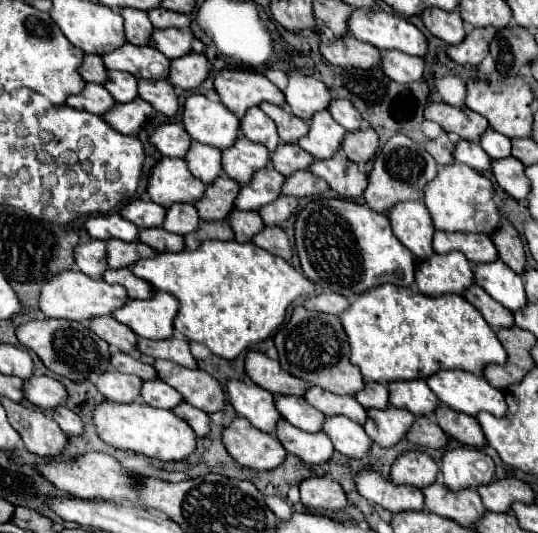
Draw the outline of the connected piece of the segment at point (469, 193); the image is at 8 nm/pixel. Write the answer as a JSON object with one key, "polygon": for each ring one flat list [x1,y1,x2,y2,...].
{"polygon":[[451,162,437,168,437,176,425,184,423,202,431,214,433,226,443,232,483,232,491,234,499,222,501,214,493,200,493,186,489,178,475,172,467,164]]}

